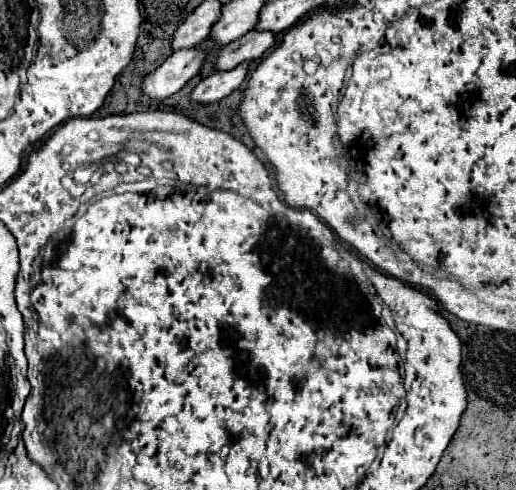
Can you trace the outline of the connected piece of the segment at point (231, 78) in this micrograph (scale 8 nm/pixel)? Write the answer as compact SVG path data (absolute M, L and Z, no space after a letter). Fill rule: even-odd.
M240 62L236 68L232 70L218 70L214 74L210 74L208 78L204 78L192 92L192 100L194 102L218 102L222 98L226 98L228 94L232 94L246 78L250 68L250 62Z

